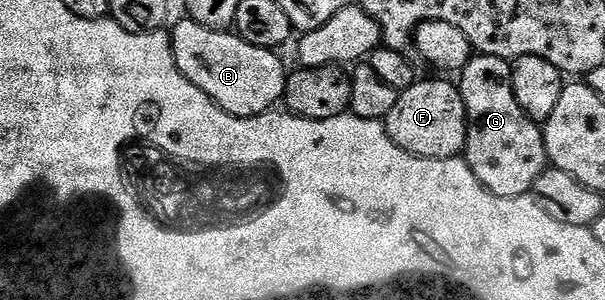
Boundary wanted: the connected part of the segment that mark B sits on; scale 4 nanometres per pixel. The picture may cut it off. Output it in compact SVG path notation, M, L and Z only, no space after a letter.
M191 19L183 20L170 29L172 50L178 71L198 91L206 91L222 111L235 117L260 117L281 104L286 68L280 62L279 52L254 47L235 32L207 29Z

